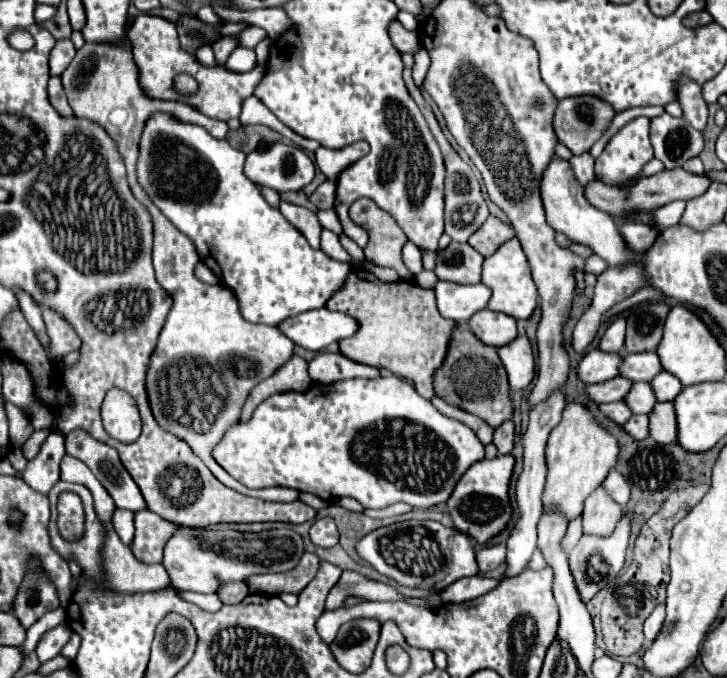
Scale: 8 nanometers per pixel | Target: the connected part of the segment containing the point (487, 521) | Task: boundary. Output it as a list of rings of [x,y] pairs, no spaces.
[[[498,455],[494,459],[482,459],[480,463],[474,463],[456,485],[452,497],[448,499],[448,511],[454,519],[454,527],[470,537],[474,537],[480,545],[494,539],[498,533],[502,533],[512,517],[510,507],[510,479],[514,471],[514,457],[512,455]]]

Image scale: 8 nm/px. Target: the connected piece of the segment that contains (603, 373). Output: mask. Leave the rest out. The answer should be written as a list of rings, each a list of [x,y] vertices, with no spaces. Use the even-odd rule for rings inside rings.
[[[592,349],[584,355],[578,365],[578,377],[584,383],[602,383],[620,375],[620,353],[606,353],[600,349]]]

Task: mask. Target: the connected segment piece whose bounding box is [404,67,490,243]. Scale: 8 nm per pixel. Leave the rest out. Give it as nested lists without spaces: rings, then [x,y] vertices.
[[[408,67],[404,69],[404,81],[406,81],[406,87],[408,87],[412,99],[416,101],[416,105],[418,105],[420,111],[422,111],[422,115],[426,117],[426,121],[428,121],[428,125],[430,125],[430,129],[432,129],[432,133],[434,133],[434,137],[436,137],[436,141],[438,141],[438,145],[440,145],[440,149],[442,149],[442,155],[444,155],[444,163],[446,163],[446,191],[444,191],[444,193],[446,193],[446,233],[448,233],[454,241],[466,243],[468,237],[470,237],[472,233],[476,233],[476,231],[480,229],[480,225],[482,225],[482,223],[488,219],[488,215],[490,215],[490,213],[488,213],[488,205],[486,205],[486,201],[484,201],[484,197],[482,197],[482,191],[480,191],[480,183],[478,183],[474,171],[470,169],[470,165],[460,159],[460,155],[452,149],[452,145],[450,145],[448,139],[444,137],[444,133],[442,133],[442,129],[440,129],[440,125],[438,125],[434,113],[432,113],[432,107],[426,103],[426,99],[424,99],[422,93],[420,93],[420,89],[414,85]]]

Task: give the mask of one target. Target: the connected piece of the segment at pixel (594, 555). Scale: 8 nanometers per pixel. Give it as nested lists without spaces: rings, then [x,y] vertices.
[[[626,513],[618,521],[618,525],[616,525],[616,529],[614,529],[612,535],[598,537],[598,535],[584,533],[580,537],[578,545],[570,553],[570,569],[572,569],[572,575],[576,579],[576,587],[580,591],[580,597],[584,601],[592,599],[602,587],[606,587],[610,583],[608,581],[610,577],[616,577],[620,573],[620,569],[624,567],[624,559],[626,559],[628,539],[630,539],[630,517]]]

